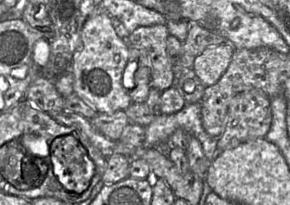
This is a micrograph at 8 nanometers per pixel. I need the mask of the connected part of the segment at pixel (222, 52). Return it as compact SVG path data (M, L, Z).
M225 42L221 45L207 47L197 55L193 70L206 87L219 81L227 70L235 49L231 43Z

